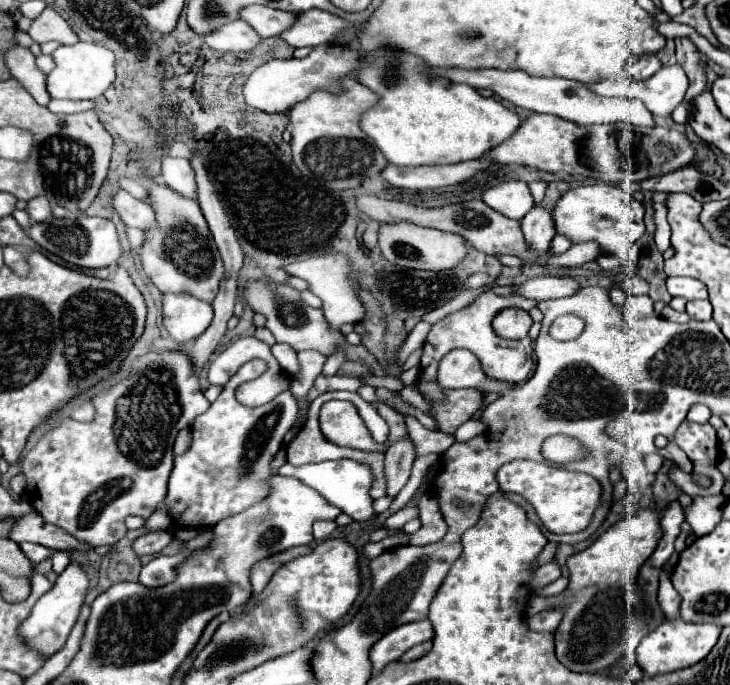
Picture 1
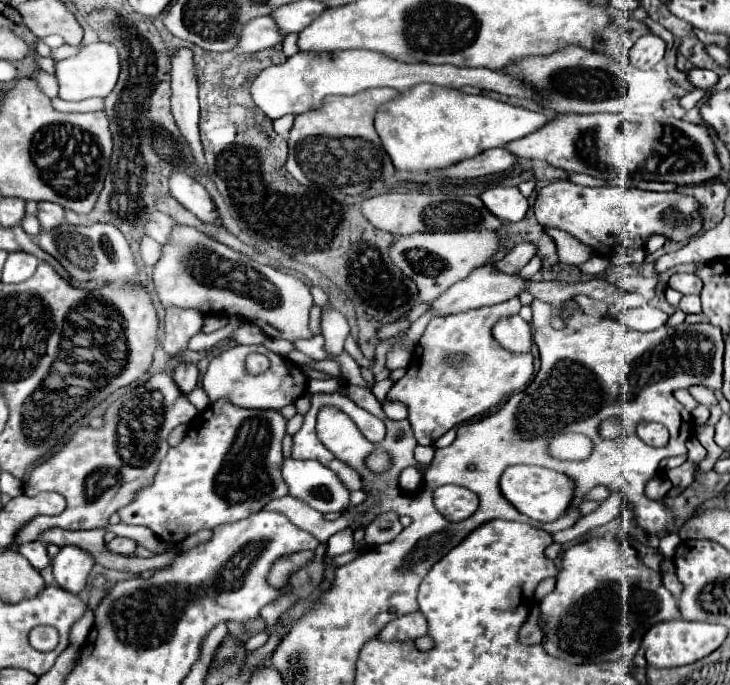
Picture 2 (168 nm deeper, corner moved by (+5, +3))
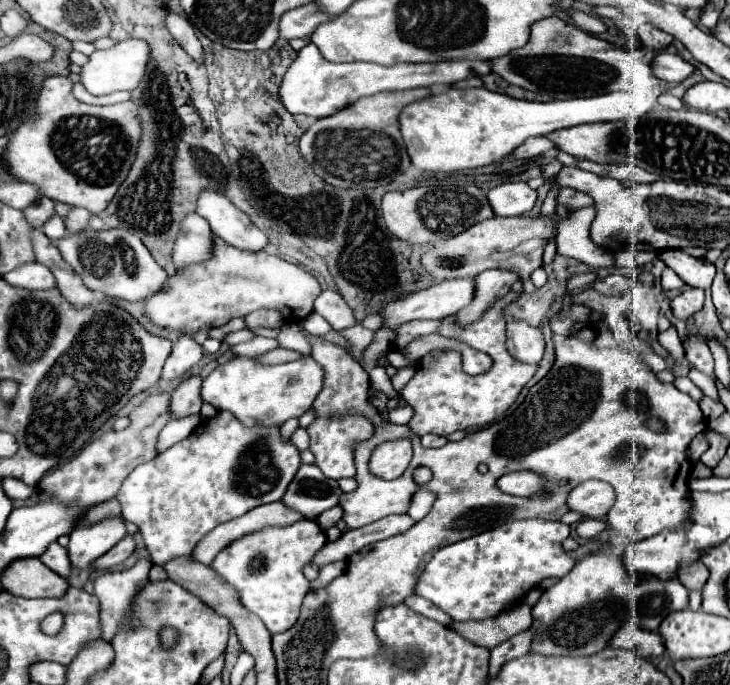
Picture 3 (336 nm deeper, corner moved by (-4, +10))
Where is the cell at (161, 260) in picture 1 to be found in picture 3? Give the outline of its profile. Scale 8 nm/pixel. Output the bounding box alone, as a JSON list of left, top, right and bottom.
[145,237,321,333]

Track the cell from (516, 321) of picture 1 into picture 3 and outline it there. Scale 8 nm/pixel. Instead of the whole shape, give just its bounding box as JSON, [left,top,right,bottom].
[507,321,545,363]

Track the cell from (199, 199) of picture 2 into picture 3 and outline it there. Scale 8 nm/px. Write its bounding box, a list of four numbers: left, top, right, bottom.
[195,191,265,251]

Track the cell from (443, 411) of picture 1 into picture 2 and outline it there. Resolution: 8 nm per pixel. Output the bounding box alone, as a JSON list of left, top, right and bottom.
[388,297,534,446]

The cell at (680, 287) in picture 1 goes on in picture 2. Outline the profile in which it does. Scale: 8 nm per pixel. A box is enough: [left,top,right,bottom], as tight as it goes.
[668,274,702,294]

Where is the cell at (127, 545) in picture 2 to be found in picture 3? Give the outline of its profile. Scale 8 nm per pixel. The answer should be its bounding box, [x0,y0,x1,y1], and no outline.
[93,535,135,569]

